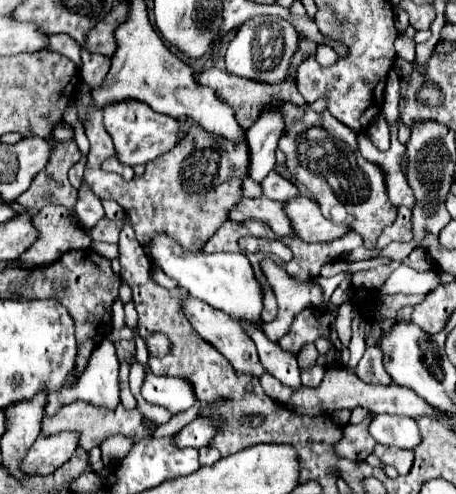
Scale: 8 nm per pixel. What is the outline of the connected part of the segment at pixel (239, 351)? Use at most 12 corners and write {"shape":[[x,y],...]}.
{"shape":[[187,297],[183,315],[239,373],[261,377],[241,323]]}

